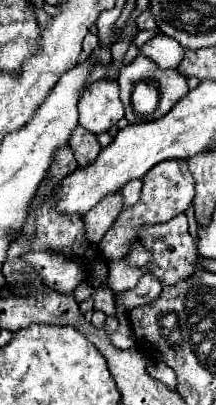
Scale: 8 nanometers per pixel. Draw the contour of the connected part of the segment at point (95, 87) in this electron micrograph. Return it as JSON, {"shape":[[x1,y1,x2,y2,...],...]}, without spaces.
{"shape":[[96,80,88,84,84,90,78,110,80,110,80,126,84,126,92,134,108,132,118,120,124,116,124,108,120,102,120,90,116,80]]}

